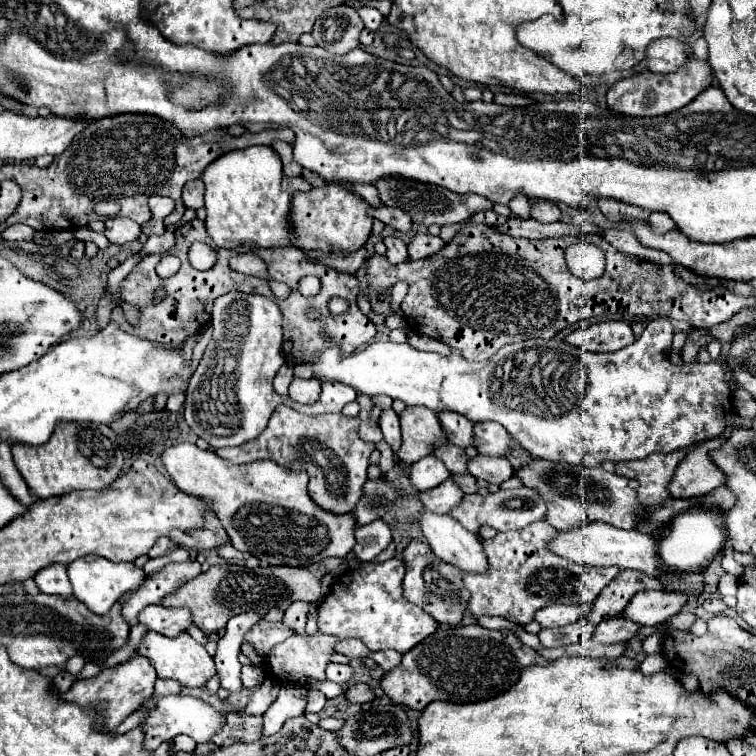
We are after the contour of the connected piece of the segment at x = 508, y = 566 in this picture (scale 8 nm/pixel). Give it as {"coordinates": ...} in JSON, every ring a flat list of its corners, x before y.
{"coordinates":[[540,520,519,531,497,533,493,539,485,541,483,545,489,557,489,573,463,573,463,583,471,591,469,611,475,615,501,615,513,623,527,625,533,621,535,609,541,609,543,605,593,603,601,589,615,579,619,567,587,567,547,551,545,546,557,533,547,521]]}

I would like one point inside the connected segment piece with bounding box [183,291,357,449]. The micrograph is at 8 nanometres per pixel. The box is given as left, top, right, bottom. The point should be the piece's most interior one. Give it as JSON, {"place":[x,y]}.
{"place":[236,373]}

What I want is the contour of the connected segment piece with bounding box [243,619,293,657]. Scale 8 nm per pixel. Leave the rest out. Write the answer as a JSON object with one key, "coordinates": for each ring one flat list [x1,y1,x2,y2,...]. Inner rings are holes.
{"coordinates":[[261,619,259,623,255,623,247,631,243,641,249,643,259,657,269,657,271,649,277,643,285,641,289,635,293,635,293,629,289,629,287,625,283,625,283,623,271,623,271,621,263,621]]}

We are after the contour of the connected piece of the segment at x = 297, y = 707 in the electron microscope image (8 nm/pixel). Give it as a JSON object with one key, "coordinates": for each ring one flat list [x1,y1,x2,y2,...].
{"coordinates":[[283,683,279,697,263,715,263,735,273,735,283,727,287,719,303,715,305,705,307,705,307,695,309,691,301,685]]}

